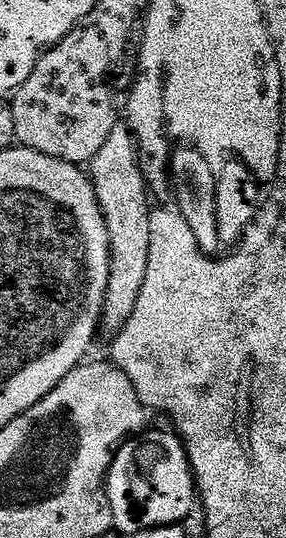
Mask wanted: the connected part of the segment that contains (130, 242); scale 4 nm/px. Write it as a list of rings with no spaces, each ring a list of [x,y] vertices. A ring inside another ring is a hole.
[[[128,121],[117,123],[115,132],[107,136],[107,144],[95,152],[92,162],[88,163],[87,173],[95,188],[99,208],[105,217],[110,247],[115,248],[111,258],[114,271],[122,270],[129,274],[132,270],[140,271],[145,265],[146,255],[142,253],[142,243],[149,236],[149,190],[145,187],[145,174],[141,171],[141,158],[137,155],[138,139]],[[137,242],[141,242],[141,246]],[[141,250],[141,254],[139,253]]]

